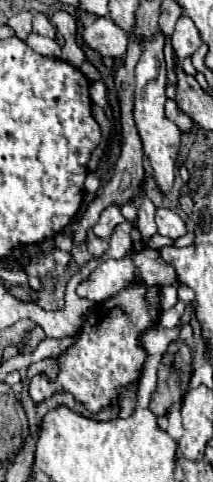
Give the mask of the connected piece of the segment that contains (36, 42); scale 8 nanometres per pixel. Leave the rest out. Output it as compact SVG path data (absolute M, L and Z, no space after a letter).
M32 32L24 42L26 42L32 50L36 50L38 54L42 54L42 56L60 58L60 46L58 46L52 38L44 38L44 36L38 36L38 34Z

